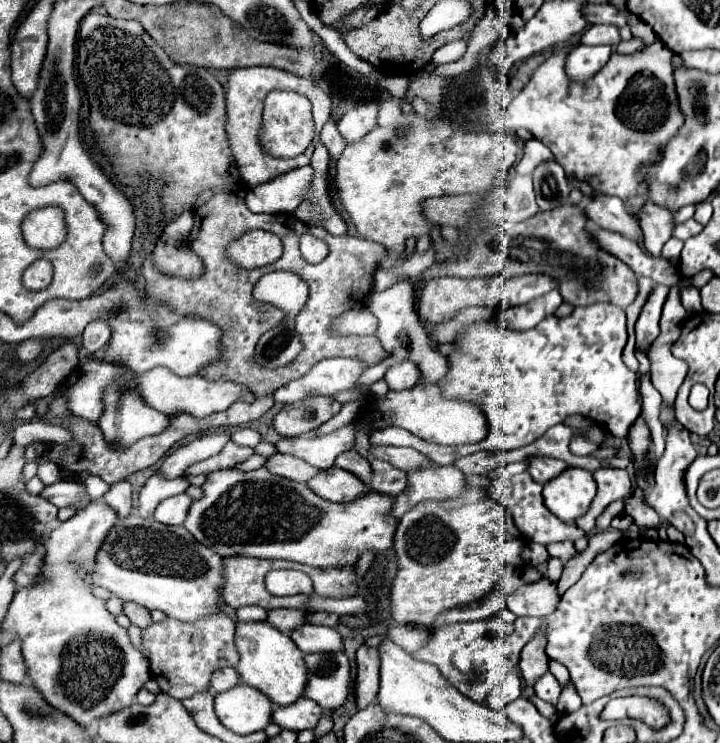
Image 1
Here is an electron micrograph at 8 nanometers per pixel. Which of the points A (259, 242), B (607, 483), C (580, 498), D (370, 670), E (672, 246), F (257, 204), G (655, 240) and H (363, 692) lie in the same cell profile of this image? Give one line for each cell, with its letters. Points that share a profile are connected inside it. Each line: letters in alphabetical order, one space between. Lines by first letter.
A
B
C
D H
E
F
G

